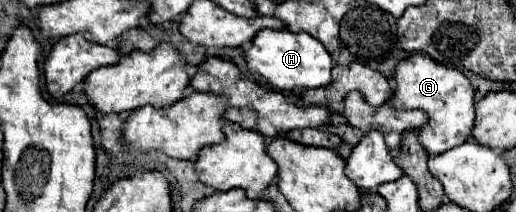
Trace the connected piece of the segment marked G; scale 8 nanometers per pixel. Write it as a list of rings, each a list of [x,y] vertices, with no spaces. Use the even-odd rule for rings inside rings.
[[[414,53],[402,59],[392,71],[392,97],[390,105],[396,109],[422,109],[428,115],[428,123],[420,127],[418,139],[428,155],[444,153],[456,145],[462,145],[474,125],[474,89],[470,81],[454,67],[438,65],[428,55]]]

